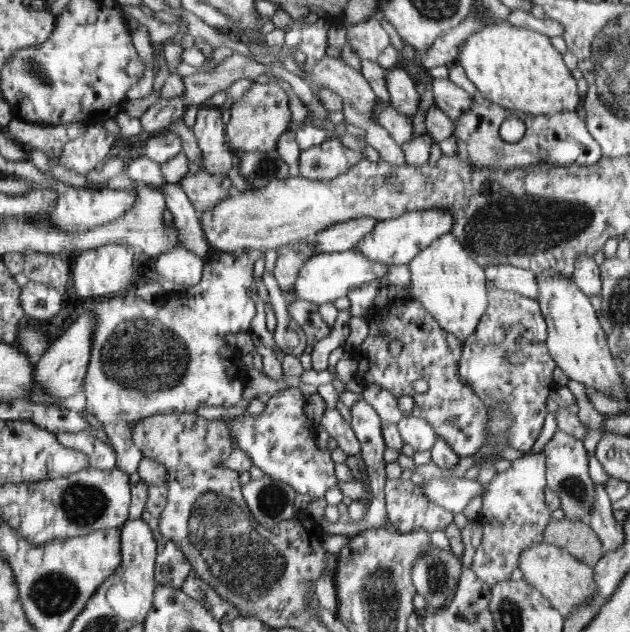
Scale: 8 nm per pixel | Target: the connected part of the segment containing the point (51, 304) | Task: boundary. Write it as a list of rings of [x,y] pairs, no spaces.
[[[29,281],[21,288],[21,302],[26,314],[46,322],[60,312],[63,290],[51,284]]]

